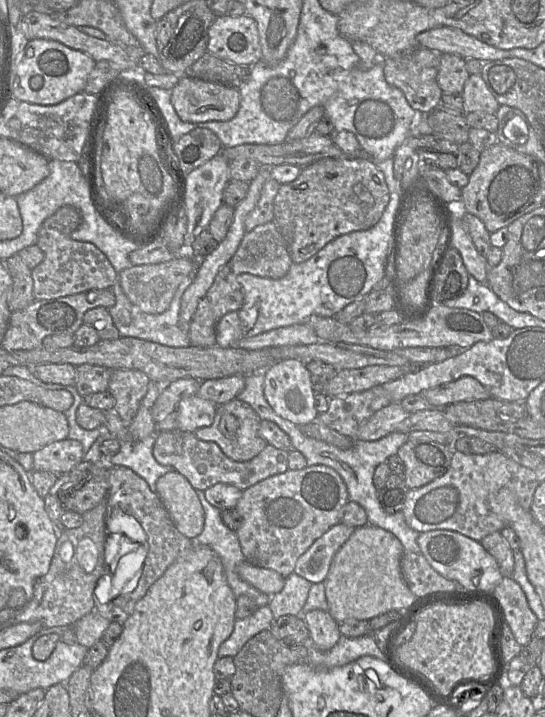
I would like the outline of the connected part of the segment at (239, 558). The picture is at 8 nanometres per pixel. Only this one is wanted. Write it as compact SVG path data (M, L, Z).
M196 490L196 494L204 511L204 527L202 532L193 539L194 542L198 545L209 546L219 556L227 583L236 598L246 595L258 607L268 605L269 595L260 592L242 580L236 572L236 567L245 561L236 532L224 524L221 518L221 509L206 500L204 491Z

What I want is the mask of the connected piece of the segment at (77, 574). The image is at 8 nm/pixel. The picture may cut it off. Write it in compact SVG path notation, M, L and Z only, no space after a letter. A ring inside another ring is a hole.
M103 501L82 514L81 526L65 529L60 533L50 568L43 577L35 582L32 599L3 627L30 622L40 622L44 628L73 627L81 617L95 611L94 589L104 572L105 565L107 511L107 503Z

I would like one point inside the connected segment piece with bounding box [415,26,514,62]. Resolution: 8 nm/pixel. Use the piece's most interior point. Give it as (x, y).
(447, 40)

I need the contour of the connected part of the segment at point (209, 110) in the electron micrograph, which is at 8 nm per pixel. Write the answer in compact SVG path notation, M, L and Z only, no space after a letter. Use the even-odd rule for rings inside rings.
M184 74L180 76L178 83L171 90L171 103L184 122L229 121L239 110L240 93L237 88Z

